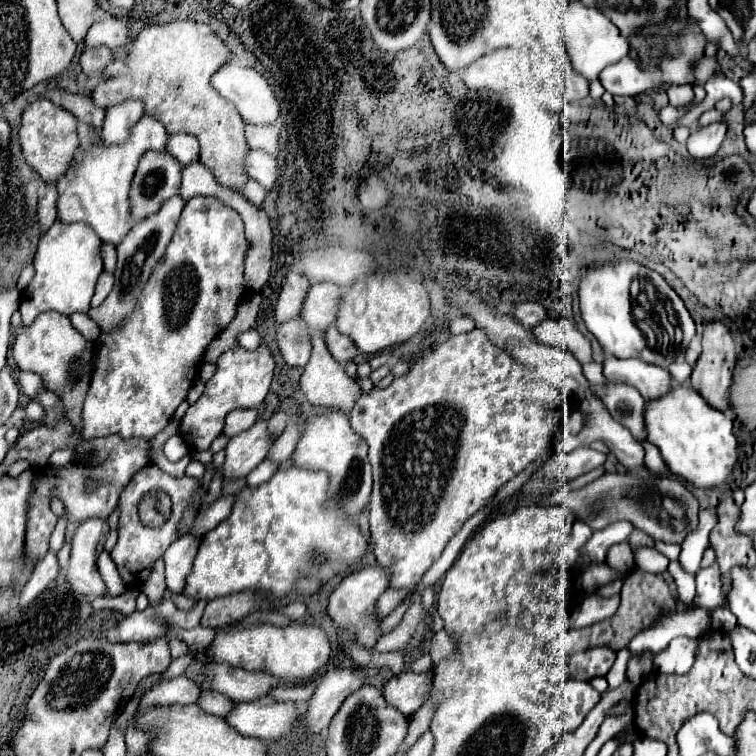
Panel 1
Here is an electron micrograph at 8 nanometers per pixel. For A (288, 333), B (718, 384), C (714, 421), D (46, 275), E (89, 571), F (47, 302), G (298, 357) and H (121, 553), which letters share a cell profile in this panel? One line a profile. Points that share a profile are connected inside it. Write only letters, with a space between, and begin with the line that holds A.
A G
B
C
D F
E
H

